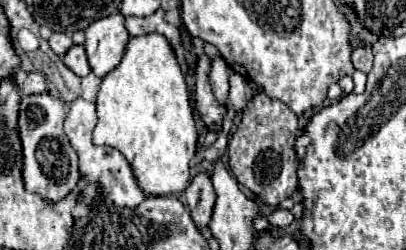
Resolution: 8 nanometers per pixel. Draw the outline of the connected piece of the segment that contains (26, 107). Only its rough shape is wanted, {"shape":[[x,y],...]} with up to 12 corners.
{"shape":[[22,97],[24,185],[50,201],[80,179],[66,105]]}

